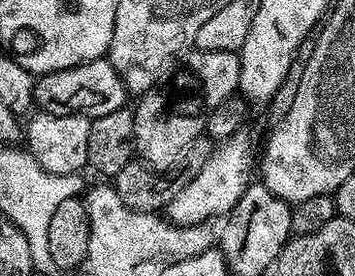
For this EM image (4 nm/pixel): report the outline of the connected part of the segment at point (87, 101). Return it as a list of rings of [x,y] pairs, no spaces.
[[[110,58],[94,59],[85,65],[54,71],[40,75],[35,80],[34,106],[39,111],[48,111],[54,115],[85,115],[88,119],[105,117],[128,102],[129,92],[121,77],[113,69]]]

